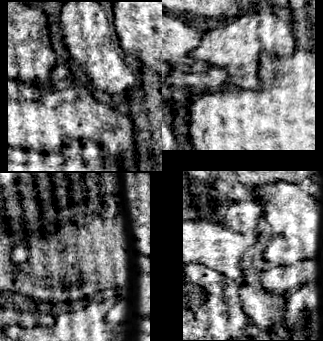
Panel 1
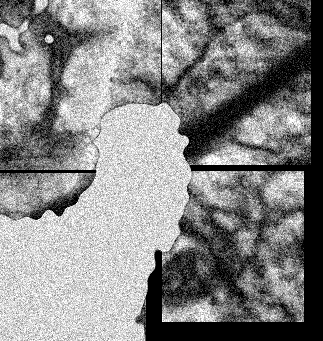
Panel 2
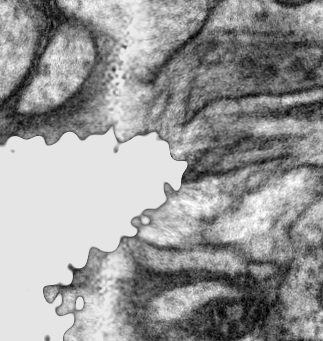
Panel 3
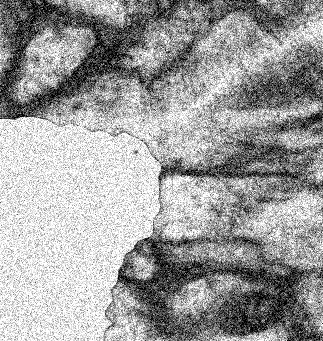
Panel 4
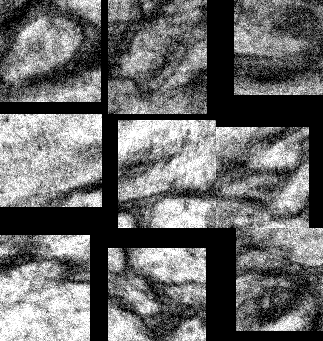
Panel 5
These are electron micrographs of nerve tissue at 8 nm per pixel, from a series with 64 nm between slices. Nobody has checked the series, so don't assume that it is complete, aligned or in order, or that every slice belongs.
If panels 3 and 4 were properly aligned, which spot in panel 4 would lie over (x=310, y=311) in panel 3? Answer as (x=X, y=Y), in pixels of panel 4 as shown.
(x=322, y=307)

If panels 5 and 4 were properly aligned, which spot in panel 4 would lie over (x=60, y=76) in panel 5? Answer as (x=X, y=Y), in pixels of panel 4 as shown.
(x=68, y=87)

